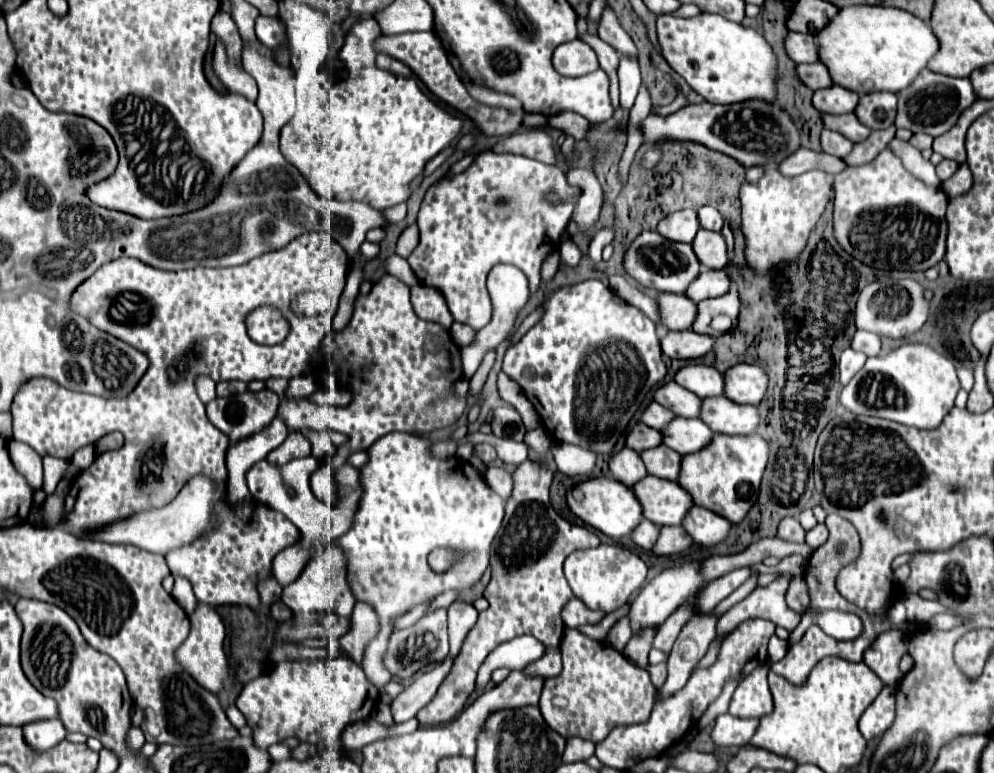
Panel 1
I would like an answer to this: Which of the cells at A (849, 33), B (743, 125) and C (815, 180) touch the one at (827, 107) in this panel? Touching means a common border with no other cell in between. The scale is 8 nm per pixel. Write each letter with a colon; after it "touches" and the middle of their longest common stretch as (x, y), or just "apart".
A: touches (848, 89)
B: apart
C: apart

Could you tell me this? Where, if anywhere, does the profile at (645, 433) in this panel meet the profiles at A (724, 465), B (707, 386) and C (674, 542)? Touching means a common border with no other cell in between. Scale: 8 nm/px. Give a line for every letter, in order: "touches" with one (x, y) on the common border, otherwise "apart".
A: apart
B: apart
C: apart

